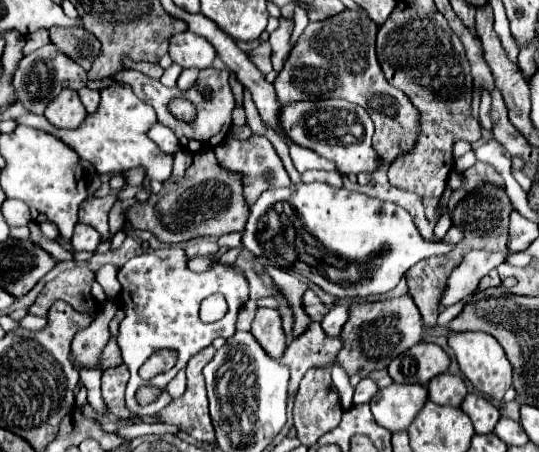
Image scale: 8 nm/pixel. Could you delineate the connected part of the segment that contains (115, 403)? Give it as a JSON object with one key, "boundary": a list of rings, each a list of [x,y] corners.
{"boundary":[[[125,365],[103,371],[103,383],[101,383],[103,401],[105,401],[107,411],[115,417],[131,417],[131,413],[127,413],[127,409],[125,409],[125,397],[123,397],[127,377],[129,377],[129,373],[127,373]]]}

